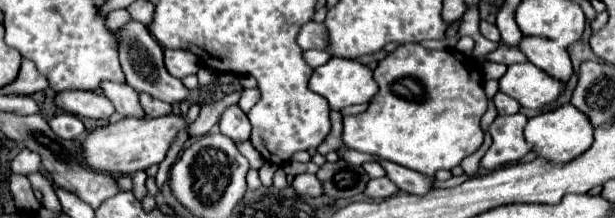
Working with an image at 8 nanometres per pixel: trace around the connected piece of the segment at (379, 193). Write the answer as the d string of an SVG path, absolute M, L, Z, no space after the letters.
M387 176L369 180L369 186L365 188L365 196L373 198L373 200L383 200L383 198L389 198L389 196L393 196L397 192L399 192L399 188Z

